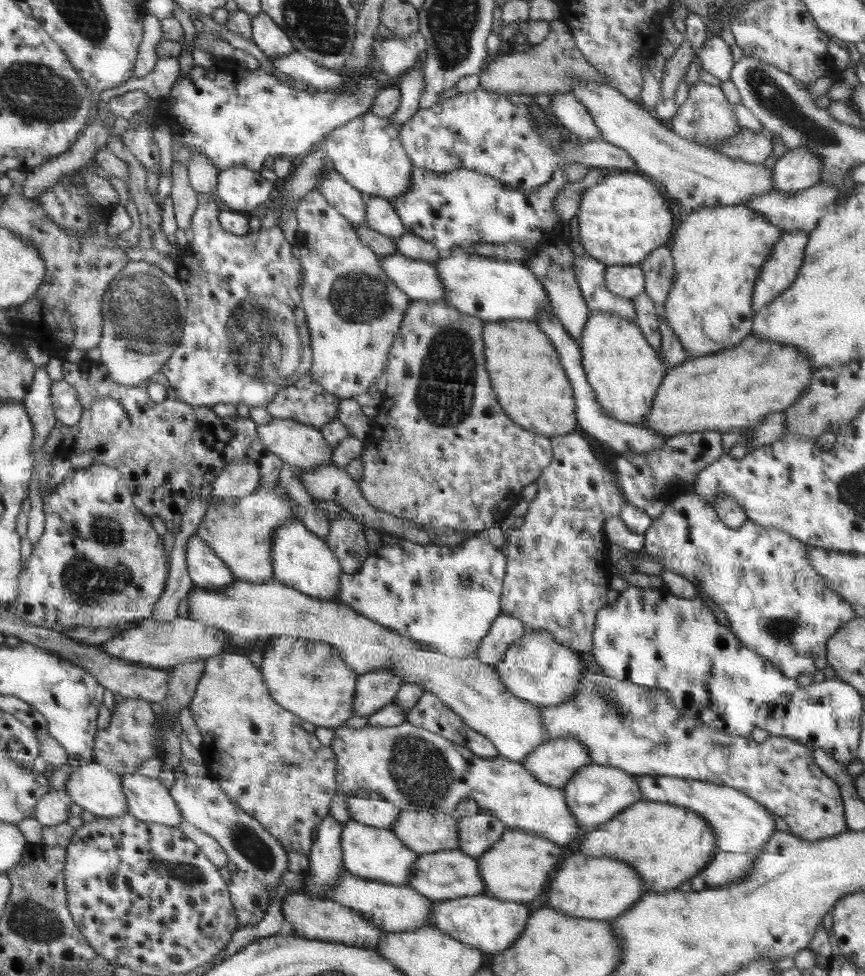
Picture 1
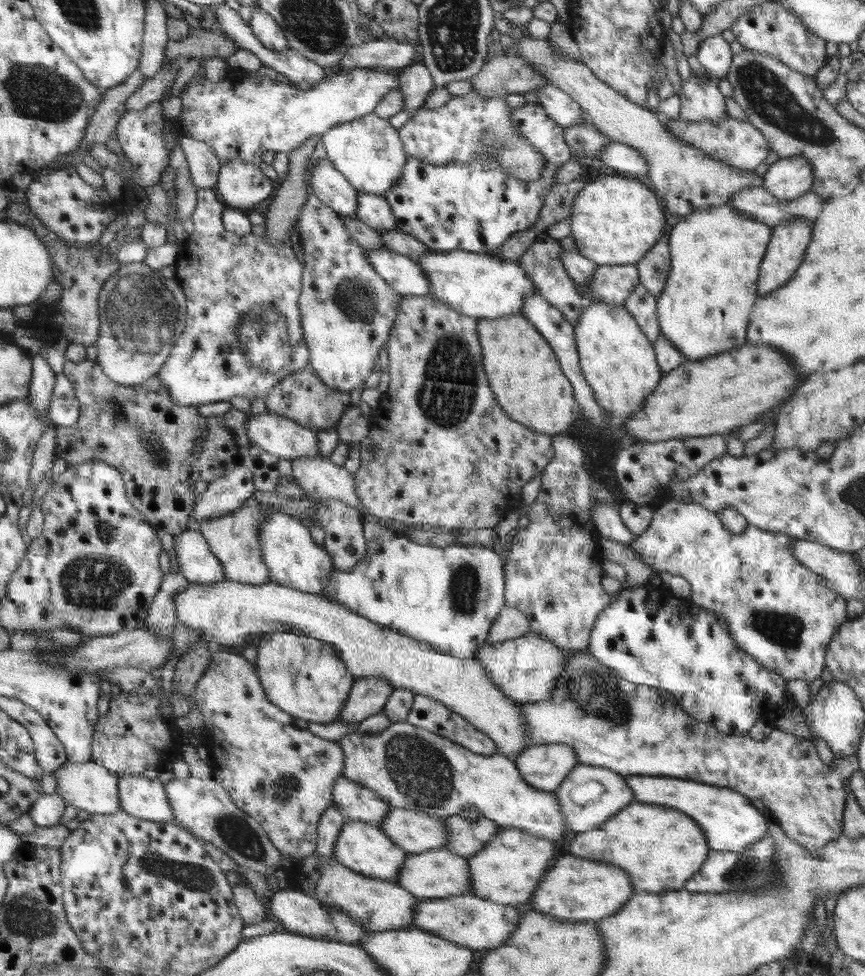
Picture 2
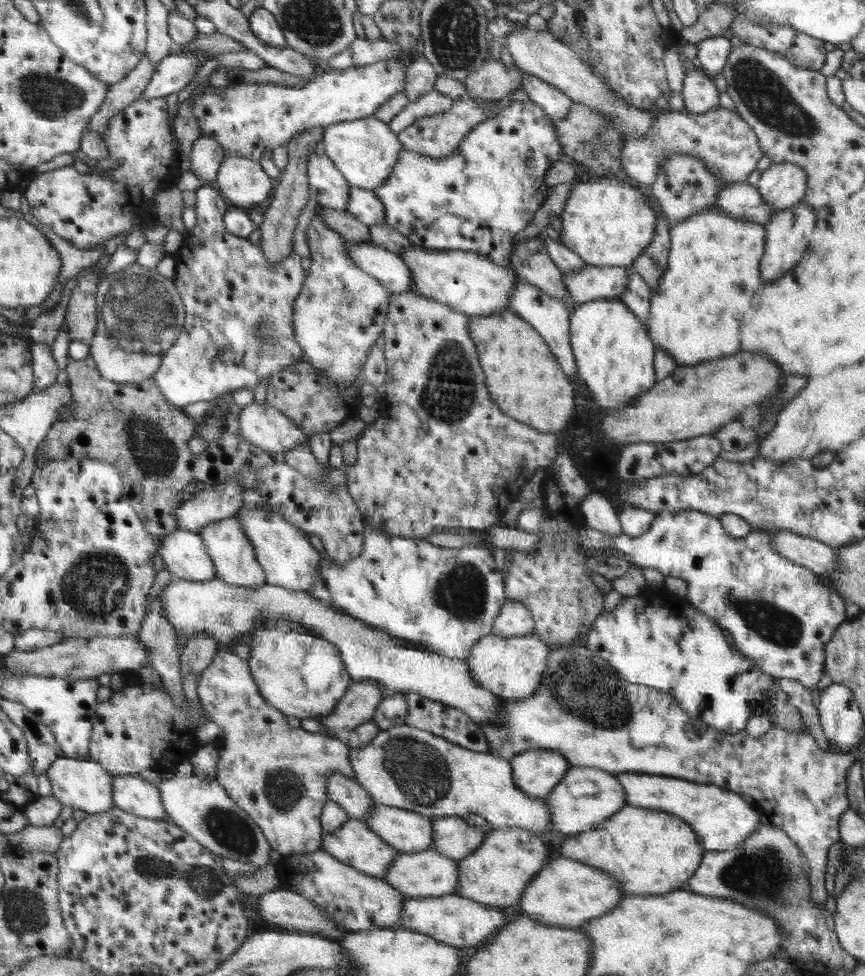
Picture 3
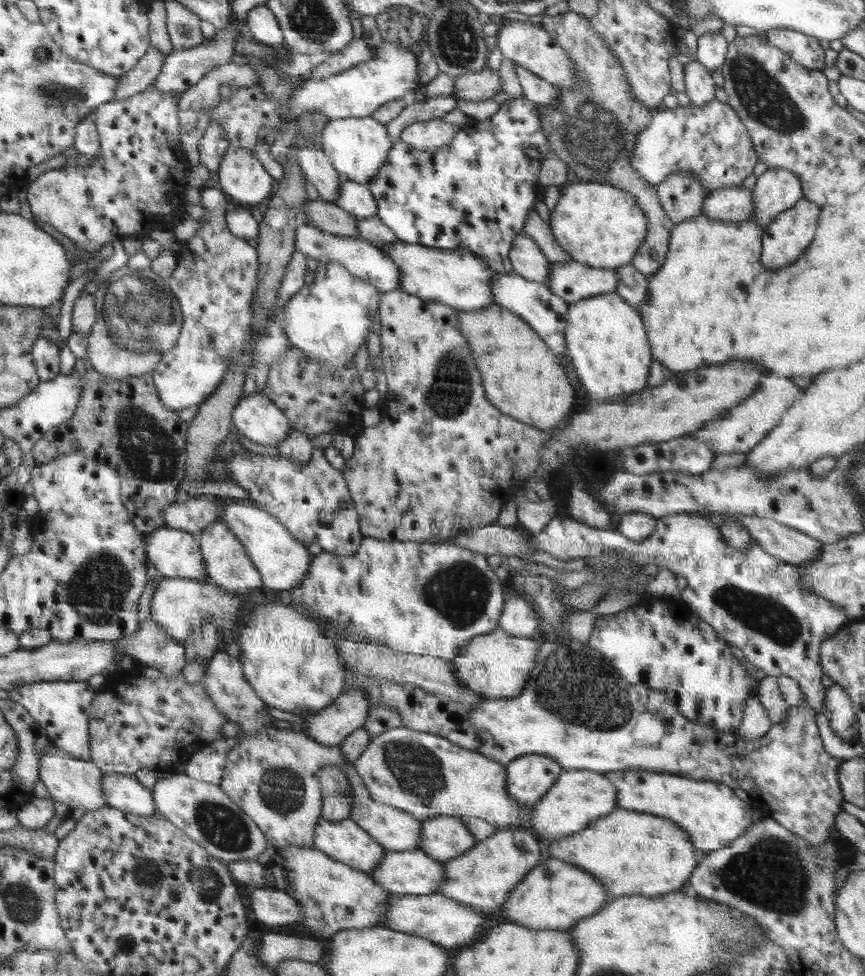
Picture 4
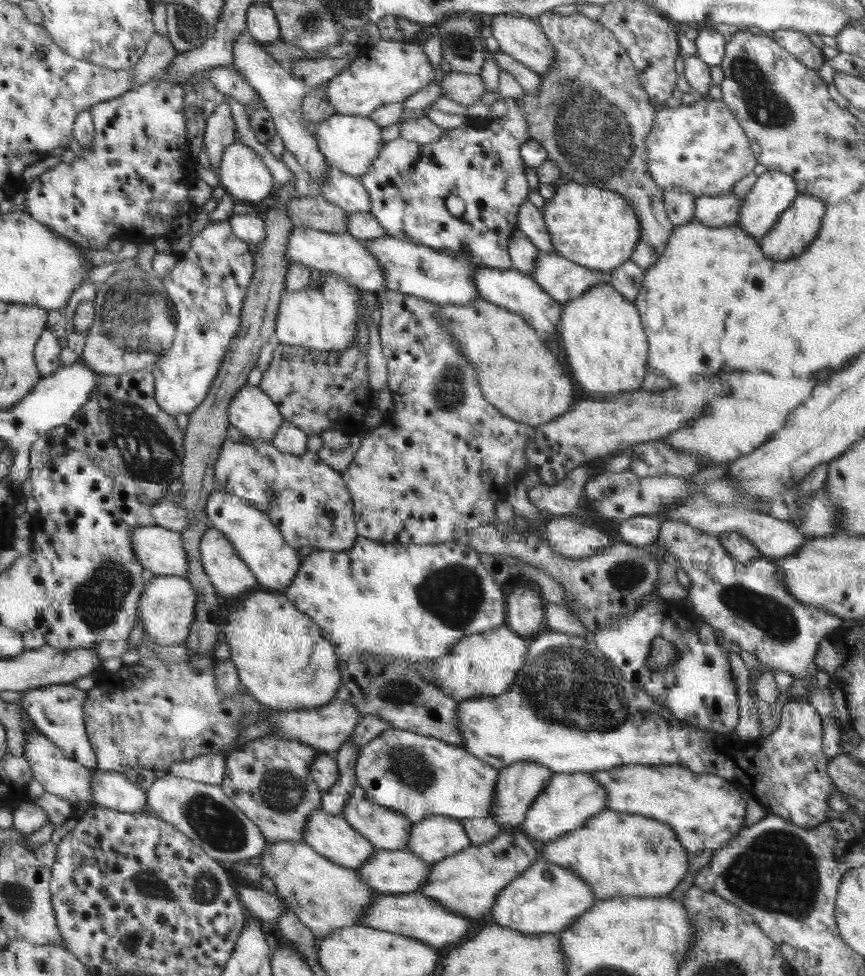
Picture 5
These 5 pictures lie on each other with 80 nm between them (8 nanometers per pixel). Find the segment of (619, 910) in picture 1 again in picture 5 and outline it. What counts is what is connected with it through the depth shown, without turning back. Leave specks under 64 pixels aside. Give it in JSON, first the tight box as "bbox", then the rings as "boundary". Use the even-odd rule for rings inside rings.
{"bbox":[491,859,598,935],"boundary":[[[541,859],[502,890],[491,910],[492,920],[499,926],[509,927],[524,935],[561,933],[574,924],[581,914],[588,912],[594,902],[598,900],[592,886],[576,871]]]}

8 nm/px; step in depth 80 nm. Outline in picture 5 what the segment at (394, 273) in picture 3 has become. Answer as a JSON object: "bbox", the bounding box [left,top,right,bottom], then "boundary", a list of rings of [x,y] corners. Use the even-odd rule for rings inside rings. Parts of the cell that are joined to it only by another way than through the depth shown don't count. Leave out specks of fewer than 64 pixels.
{"bbox":[286,226,386,294],"boundary":[[[298,226],[291,230],[286,258],[289,262],[288,266],[299,262],[326,274],[338,274],[346,282],[353,283],[354,286],[362,287],[363,290],[371,291],[374,294],[378,290],[385,290],[386,274],[385,267],[377,261],[376,255],[368,248],[367,242],[356,239],[346,232],[329,233],[312,227]]]}

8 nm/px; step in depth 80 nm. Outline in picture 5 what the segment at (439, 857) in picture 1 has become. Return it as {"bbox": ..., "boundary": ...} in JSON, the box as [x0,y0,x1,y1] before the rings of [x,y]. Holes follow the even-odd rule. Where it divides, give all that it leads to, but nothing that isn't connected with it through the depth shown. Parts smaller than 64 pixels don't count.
{"bbox":[357,848,432,894],"boundary":[[[405,848],[377,849],[357,870],[360,877],[381,894],[406,894],[416,893],[425,885],[432,873],[432,863]]]}

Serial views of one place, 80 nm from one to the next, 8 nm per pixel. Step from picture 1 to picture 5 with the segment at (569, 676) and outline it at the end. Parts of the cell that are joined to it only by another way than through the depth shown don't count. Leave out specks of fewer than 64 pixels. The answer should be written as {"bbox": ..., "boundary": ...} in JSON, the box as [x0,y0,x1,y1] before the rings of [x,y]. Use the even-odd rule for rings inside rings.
{"bbox":[434,626,530,702],"boundary":[[[508,626],[466,637],[452,648],[452,652],[434,660],[437,675],[435,686],[459,702],[504,694],[512,688],[518,672],[524,668],[528,650],[530,640],[510,630]]]}

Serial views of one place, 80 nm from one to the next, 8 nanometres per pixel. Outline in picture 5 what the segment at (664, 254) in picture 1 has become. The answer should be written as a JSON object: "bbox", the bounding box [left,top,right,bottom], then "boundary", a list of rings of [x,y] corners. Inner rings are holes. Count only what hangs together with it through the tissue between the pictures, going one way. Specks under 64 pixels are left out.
{"bbox":[516,11,674,271],"boundary":[[[550,11],[539,15],[538,22],[541,30],[549,36],[550,43],[556,47],[557,61],[548,73],[538,74],[541,80],[538,94],[525,93],[522,98],[516,99],[516,103],[522,106],[522,111],[528,114],[529,137],[539,142],[546,149],[547,158],[558,165],[561,182],[572,181],[617,191],[628,199],[638,214],[642,214],[642,226],[646,226],[646,234],[642,234],[642,246],[634,250],[634,258],[630,257],[629,260],[644,271],[650,269],[662,258],[674,230],[666,218],[668,208],[665,206],[664,191],[654,182],[649,171],[649,153],[645,140],[656,124],[656,110],[652,106],[652,100],[645,92],[629,51],[614,38],[606,26],[579,12],[562,16]]]}

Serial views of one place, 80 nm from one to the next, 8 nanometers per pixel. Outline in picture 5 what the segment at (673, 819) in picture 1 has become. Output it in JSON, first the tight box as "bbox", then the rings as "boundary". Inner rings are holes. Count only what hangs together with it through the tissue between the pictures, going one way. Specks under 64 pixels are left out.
{"bbox":[542,808,688,901],"boundary":[[[608,808],[580,829],[549,842],[542,848],[542,859],[576,871],[592,886],[598,901],[616,896],[662,897],[672,892],[688,872],[688,851],[676,831],[668,823],[642,814]]]}

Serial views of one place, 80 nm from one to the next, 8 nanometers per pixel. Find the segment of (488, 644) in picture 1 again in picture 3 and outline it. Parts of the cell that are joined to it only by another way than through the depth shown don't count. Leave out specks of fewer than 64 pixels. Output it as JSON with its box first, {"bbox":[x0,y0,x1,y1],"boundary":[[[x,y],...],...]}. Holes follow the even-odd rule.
{"bbox":[493,599,536,638],"boundary":[[[512,599],[510,602],[505,602],[500,616],[496,618],[493,624],[493,633],[496,636],[506,638],[532,635],[535,632],[536,622],[529,607]]]}

